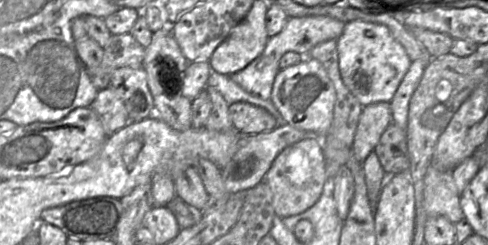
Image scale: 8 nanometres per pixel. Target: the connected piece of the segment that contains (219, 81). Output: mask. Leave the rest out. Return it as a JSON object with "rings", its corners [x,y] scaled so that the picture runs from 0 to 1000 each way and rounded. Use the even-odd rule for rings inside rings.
{"rings":[[[434,294],[428,310],[424,351],[443,359],[469,429],[482,416],[508,416],[553,457],[568,486],[570,518],[588,506],[553,404],[541,408],[531,392],[506,376],[482,339],[469,306]]]}

